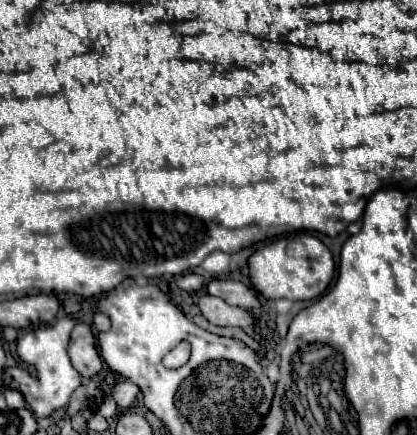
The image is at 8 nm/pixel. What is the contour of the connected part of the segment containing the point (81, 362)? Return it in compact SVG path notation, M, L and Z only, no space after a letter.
M80 322L80 324L72 330L68 354L70 354L70 360L72 360L74 368L76 368L82 376L88 376L88 378L90 378L90 376L94 376L94 370L100 370L98 342L96 342L96 336L94 336L90 324Z

